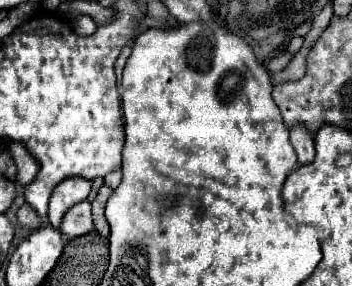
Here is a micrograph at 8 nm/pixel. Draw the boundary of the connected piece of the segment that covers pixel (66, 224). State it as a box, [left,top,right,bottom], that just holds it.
[61,200,93,240]

